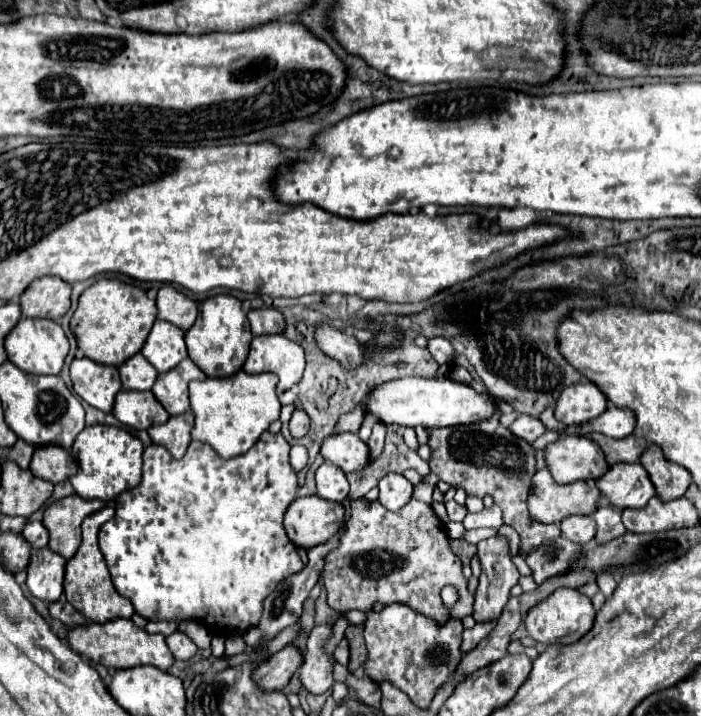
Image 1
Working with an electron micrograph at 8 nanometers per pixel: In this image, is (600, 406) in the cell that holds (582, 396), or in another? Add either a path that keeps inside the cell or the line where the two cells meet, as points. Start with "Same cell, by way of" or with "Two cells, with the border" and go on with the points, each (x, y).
Same cell, by way of (587, 392)

